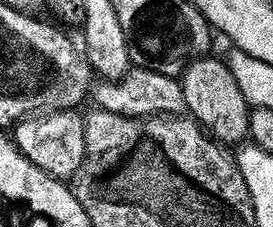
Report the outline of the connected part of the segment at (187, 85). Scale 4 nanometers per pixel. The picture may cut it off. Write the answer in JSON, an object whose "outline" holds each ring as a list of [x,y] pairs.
{"outline":[[[201,57],[192,60],[187,67],[184,68],[179,76],[182,85],[182,97],[187,114],[195,119],[207,134],[211,135],[217,143],[221,145],[240,145],[248,139],[248,113],[250,110],[246,97],[242,95],[242,91],[238,87],[236,80],[227,63],[223,58],[212,59],[213,57]]]}

